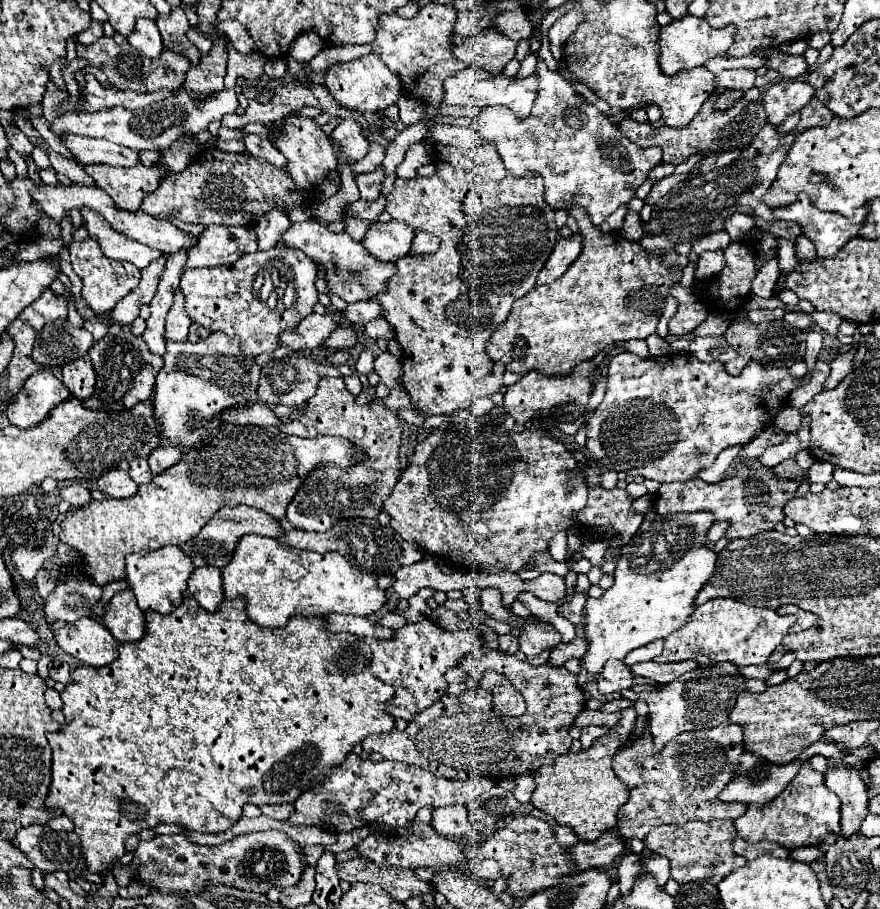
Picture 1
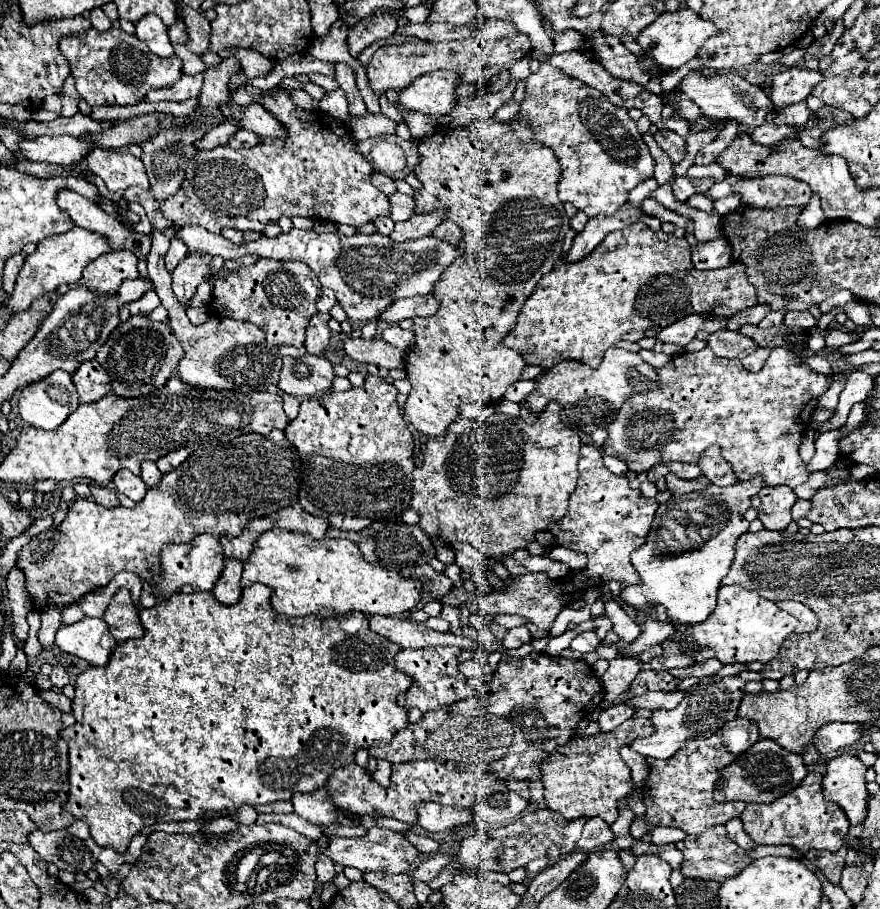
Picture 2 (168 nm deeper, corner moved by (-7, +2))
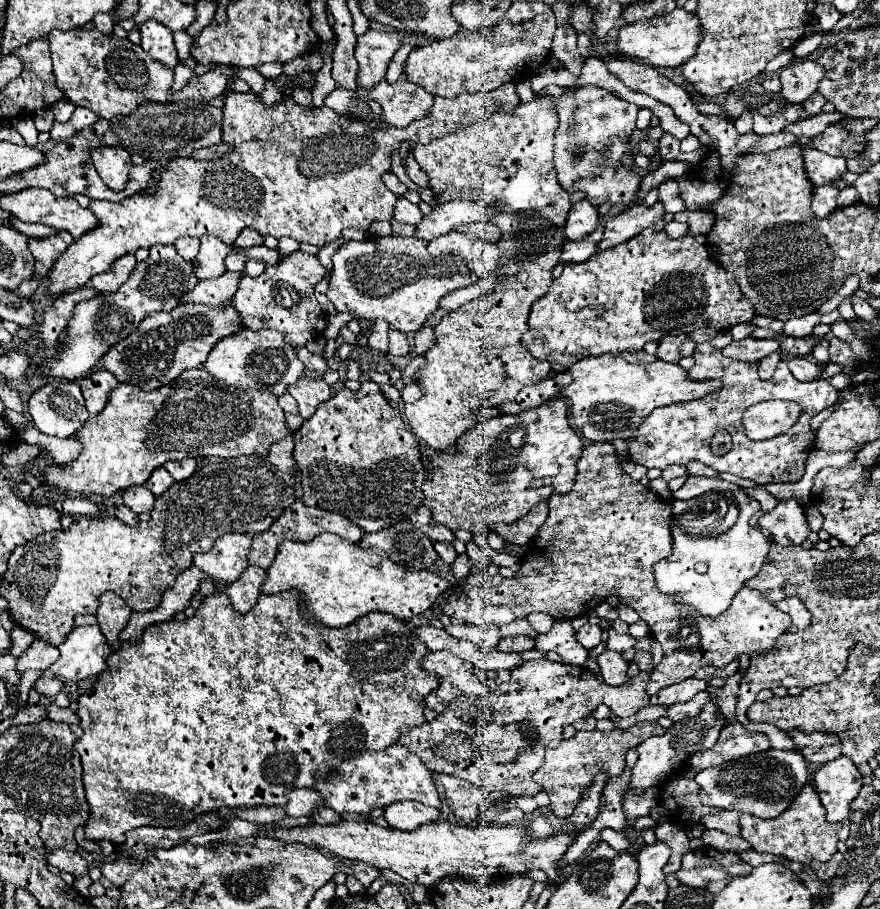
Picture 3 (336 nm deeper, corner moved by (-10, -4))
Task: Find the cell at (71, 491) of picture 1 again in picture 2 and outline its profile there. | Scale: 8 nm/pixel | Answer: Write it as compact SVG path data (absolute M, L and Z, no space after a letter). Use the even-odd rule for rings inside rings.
M88 485L92 499L102 505L102 507L116 507L118 499L116 499L116 491L110 491L108 487L100 487L100 485Z

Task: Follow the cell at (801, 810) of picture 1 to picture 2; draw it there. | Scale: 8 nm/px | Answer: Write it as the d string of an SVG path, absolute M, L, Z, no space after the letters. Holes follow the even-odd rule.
M808 773L804 781L792 789L792 793L778 797L772 805L746 805L740 819L752 841L756 845L792 845L802 855L810 849L838 851L844 847L844 837L848 835L850 823L848 817L844 817L840 805L824 801L822 779L824 777L820 773Z

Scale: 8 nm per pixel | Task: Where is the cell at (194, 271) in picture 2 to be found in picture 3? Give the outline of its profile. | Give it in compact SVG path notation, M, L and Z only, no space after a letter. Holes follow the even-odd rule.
M211 235L201 237L201 249L195 257L195 275L199 279L213 279L227 271L225 257L233 253L233 245L223 243L221 239L215 239Z

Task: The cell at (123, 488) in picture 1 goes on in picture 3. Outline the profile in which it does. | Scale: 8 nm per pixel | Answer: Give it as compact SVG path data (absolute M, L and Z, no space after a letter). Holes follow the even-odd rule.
M143 485L143 487L129 487L123 491L123 503L135 511L135 513L149 513L153 509L155 495Z

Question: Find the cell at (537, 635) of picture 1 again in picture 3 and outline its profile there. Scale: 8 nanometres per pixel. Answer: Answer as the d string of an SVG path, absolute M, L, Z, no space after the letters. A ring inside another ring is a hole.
M611 441L605 443L589 443L581 459L577 463L577 479L571 491L567 495L551 495L549 499L549 517L541 525L537 537L527 545L525 555L521 557L521 569L505 579L505 577L481 577L479 583L467 583L465 593L461 597L451 599L443 613L451 619L463 619L467 623L485 627L485 625L507 625L515 619L523 619L529 613L541 611L555 619L575 619L581 617L583 611L595 609L599 603L603 603L607 597L619 597L621 605L631 607L639 613L639 617L649 625L651 635L661 643L663 647L663 659L651 673L647 695L659 693L667 685L681 683L683 679L693 677L701 667L725 667L741 653L765 653L773 649L779 635L787 631L791 625L791 617L783 611L779 611L773 603L763 599L755 589L743 587L729 609L715 619L707 619L699 615L693 607L679 607L671 595L663 595L655 587L653 577L653 565L661 559L667 559L673 551L673 539L671 539L671 501L663 499L649 487L641 485L639 481L633 481L623 469L615 455L615 447Z

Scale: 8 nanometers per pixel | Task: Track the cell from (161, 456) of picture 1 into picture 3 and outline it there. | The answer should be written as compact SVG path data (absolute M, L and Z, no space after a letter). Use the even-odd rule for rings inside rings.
M185 457L181 461L167 461L163 467L173 475L175 481L183 481L185 477L193 475L197 470L196 460L191 457Z

